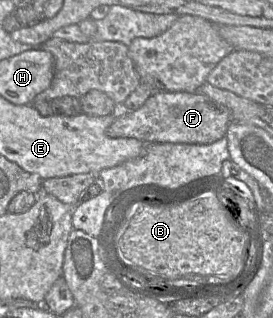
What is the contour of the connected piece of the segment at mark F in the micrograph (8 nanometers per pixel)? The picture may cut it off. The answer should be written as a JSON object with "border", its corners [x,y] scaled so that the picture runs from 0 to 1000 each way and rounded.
{"border":[[[564,286],[509,343],[432,368],[392,406],[407,434],[498,434],[531,450],[773,453],[828,425],[846,349],[729,289]]]}

